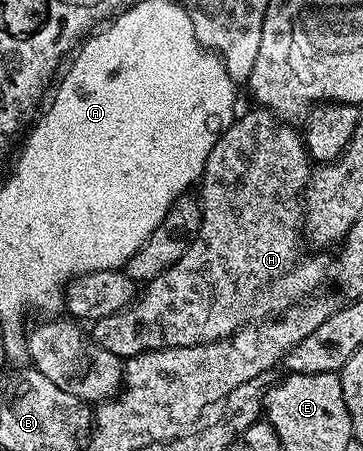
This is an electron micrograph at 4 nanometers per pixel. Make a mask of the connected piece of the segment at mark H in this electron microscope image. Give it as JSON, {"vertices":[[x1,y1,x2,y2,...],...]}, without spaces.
{"vertices":[[264,109,252,110,247,112,242,119,241,116,234,118,233,124,221,134,219,141,215,141,215,149,211,149,211,157,207,157,205,171,199,180,199,188,201,187,201,195,199,194,201,224,199,225,199,233,195,237,195,241,191,241,187,253,183,253,183,257,179,257,179,261,175,261,175,265,171,265,171,269,167,269,159,277,155,277,144,284,133,302,128,303,123,309,119,309,117,313,111,313,92,324,91,334,93,340,103,349,107,349,107,353,116,355,118,359,124,361,132,359,134,355,141,355,145,351,158,351,164,347,190,347,191,345,203,345,204,343,215,343,220,339,227,339,230,335,241,330,242,327,248,327,258,321,268,320,270,317,280,316,294,303,308,300,310,298,309,294,324,281,325,274,328,271,330,274,331,263,330,260,328,263,321,256,324,254,301,255,301,239,303,243,303,196,311,174,311,160,309,152,305,149,305,140,298,132,297,135,293,132,294,128,292,126,279,121,277,116,272,115,271,112]]}

